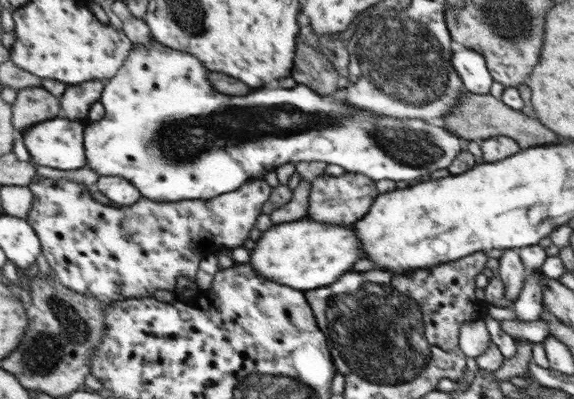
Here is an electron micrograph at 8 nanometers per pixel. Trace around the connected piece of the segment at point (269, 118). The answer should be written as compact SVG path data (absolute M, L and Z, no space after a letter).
M151 39L151 44L141 46L135 44L130 57L119 69L119 73L114 78L106 81L101 102L105 105L106 115L98 123L87 122L84 143L86 144L88 166L100 176L122 176L130 180L138 187L145 198L155 202L175 202L175 201L201 201L217 197L218 194L230 193L238 189L249 180L261 179L267 172L274 171L275 168L288 162L326 162L342 166L346 172L367 175L375 182L399 180L415 180L416 178L427 179L428 175L435 170L447 168L452 161L464 150L464 142L458 135L451 134L446 128L429 125L419 119L396 119L387 116L377 116L368 110L345 106L345 99L339 99L337 94L318 94L309 90L307 86L296 85L292 89L277 88L277 90L255 90L249 94L221 94L215 91L207 74L209 71L203 68L203 63L194 55L185 54L170 47L163 47L161 43Z

